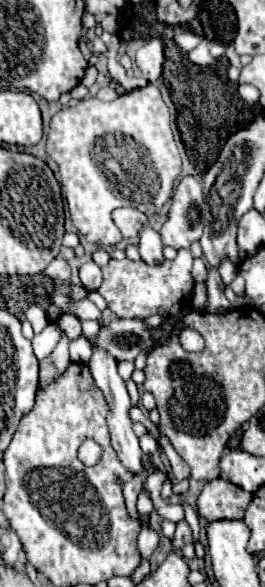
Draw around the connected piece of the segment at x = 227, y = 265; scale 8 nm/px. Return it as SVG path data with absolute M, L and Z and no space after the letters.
M222 262L220 268L218 268L218 272L220 272L220 276L222 276L222 282L224 282L224 284L230 284L230 282L234 280L238 268L236 268L232 262Z

